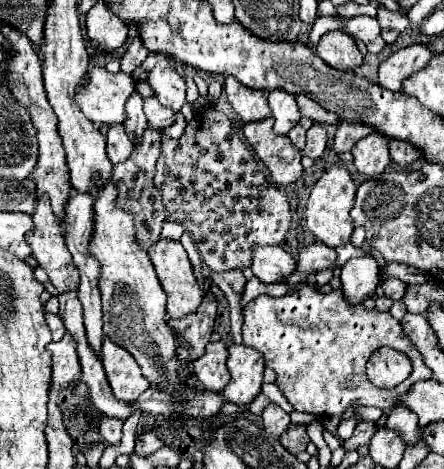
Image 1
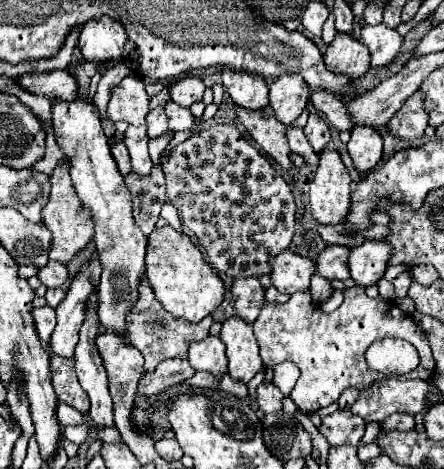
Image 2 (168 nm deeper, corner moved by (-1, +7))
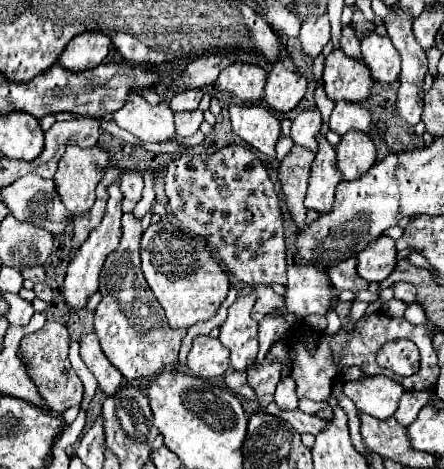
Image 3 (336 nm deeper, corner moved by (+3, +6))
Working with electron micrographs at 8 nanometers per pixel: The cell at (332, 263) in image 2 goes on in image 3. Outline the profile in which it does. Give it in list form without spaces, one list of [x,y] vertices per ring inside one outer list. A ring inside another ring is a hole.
[[[348,258],[344,262],[340,262],[338,266],[330,268],[326,272],[330,284],[336,290],[362,290],[368,288],[368,282],[364,282],[358,274],[356,274],[356,258]]]

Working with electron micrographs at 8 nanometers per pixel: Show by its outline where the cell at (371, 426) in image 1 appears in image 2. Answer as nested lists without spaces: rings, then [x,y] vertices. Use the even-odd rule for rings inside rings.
[[[338,409],[328,417],[322,417],[322,425],[318,431],[326,437],[330,445],[358,445],[364,435],[364,421],[360,417],[352,415],[346,409]]]

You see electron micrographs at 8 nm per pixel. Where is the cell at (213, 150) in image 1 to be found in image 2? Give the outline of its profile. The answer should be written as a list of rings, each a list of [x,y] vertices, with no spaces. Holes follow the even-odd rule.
[[[212,125],[210,129],[192,135],[180,143],[168,157],[162,157],[166,175],[166,193],[176,207],[182,225],[196,235],[198,245],[206,253],[206,261],[228,277],[260,277],[268,275],[268,261],[288,249],[294,237],[296,205],[290,187],[278,175],[274,165],[252,147],[234,125]]]

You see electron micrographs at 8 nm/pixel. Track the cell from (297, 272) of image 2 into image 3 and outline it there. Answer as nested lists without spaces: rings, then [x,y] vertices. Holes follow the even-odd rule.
[[[290,264],[284,304],[288,312],[306,318],[308,314],[326,314],[330,304],[330,282],[326,272],[316,266]]]

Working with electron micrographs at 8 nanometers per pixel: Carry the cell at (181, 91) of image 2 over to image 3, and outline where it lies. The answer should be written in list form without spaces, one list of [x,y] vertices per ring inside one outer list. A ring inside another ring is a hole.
[[[186,90],[170,100],[170,108],[176,112],[190,112],[198,108],[200,98],[202,98],[202,90]]]

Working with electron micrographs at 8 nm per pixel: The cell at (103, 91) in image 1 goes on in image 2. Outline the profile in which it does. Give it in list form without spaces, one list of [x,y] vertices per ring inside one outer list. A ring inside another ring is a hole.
[[[128,75],[118,87],[112,89],[108,103],[108,117],[112,121],[126,121],[130,125],[146,125],[150,97],[146,95],[144,81],[138,75]]]

